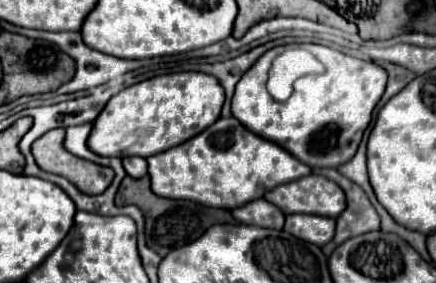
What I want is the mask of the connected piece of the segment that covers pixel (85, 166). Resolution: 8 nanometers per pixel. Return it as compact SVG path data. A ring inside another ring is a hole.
M58 127L44 133L32 143L32 155L38 167L70 179L70 183L86 191L86 195L100 195L102 191L106 191L114 179L114 171L66 151L64 135L66 131Z

